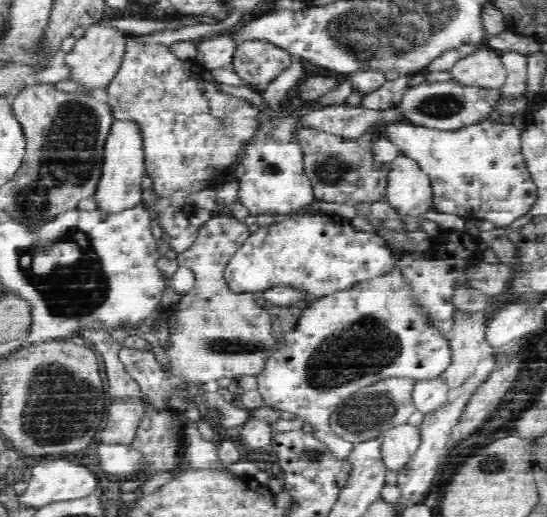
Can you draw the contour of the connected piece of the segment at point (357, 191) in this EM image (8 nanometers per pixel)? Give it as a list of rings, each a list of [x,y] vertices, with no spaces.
[[[305,129],[300,132],[304,147],[306,177],[319,201],[359,205],[365,202],[385,201],[392,161],[379,161],[375,156],[377,133],[367,131],[355,139],[337,138],[325,132]]]

